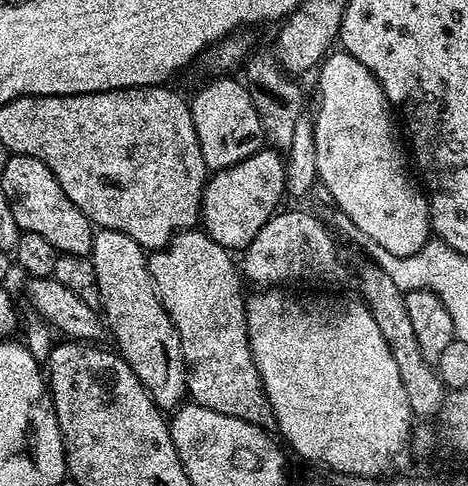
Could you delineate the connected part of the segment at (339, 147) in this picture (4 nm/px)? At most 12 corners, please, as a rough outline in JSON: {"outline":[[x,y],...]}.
{"outline":[[370,69],[315,75],[319,186],[369,244],[408,257],[428,196]]}

